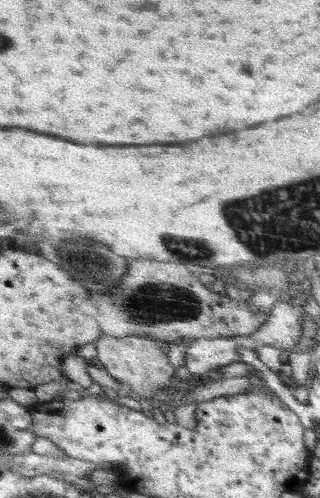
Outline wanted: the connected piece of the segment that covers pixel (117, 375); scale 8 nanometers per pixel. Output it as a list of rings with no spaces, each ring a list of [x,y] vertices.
[[[103,334],[95,345],[98,350],[96,358],[113,378],[130,386],[133,396],[151,399],[158,390],[169,392],[177,387],[174,376],[176,368],[168,359],[166,345],[152,336],[136,335],[118,338],[111,334]]]

